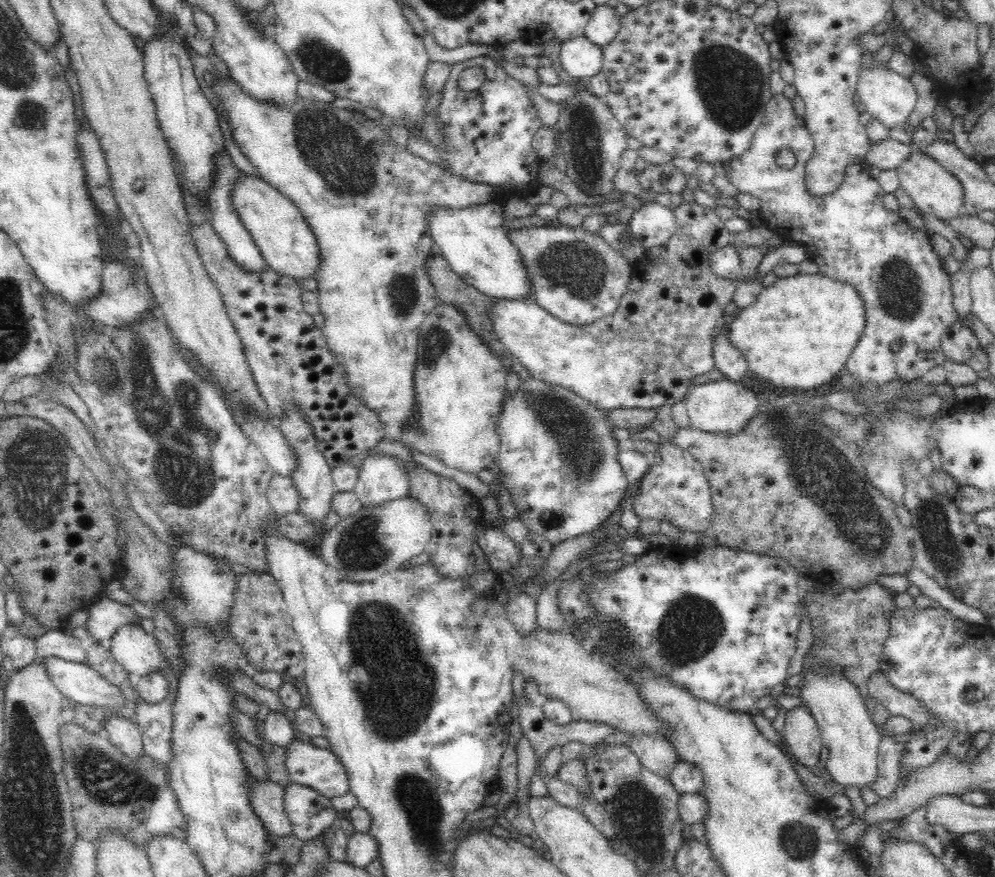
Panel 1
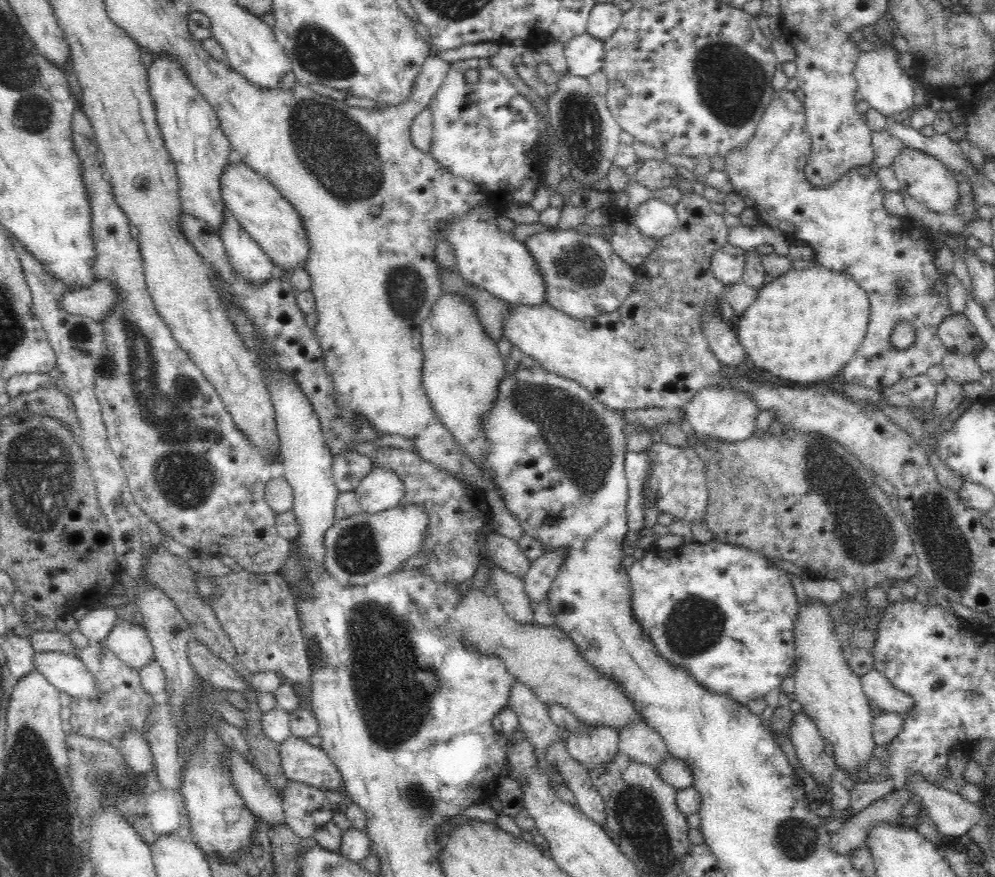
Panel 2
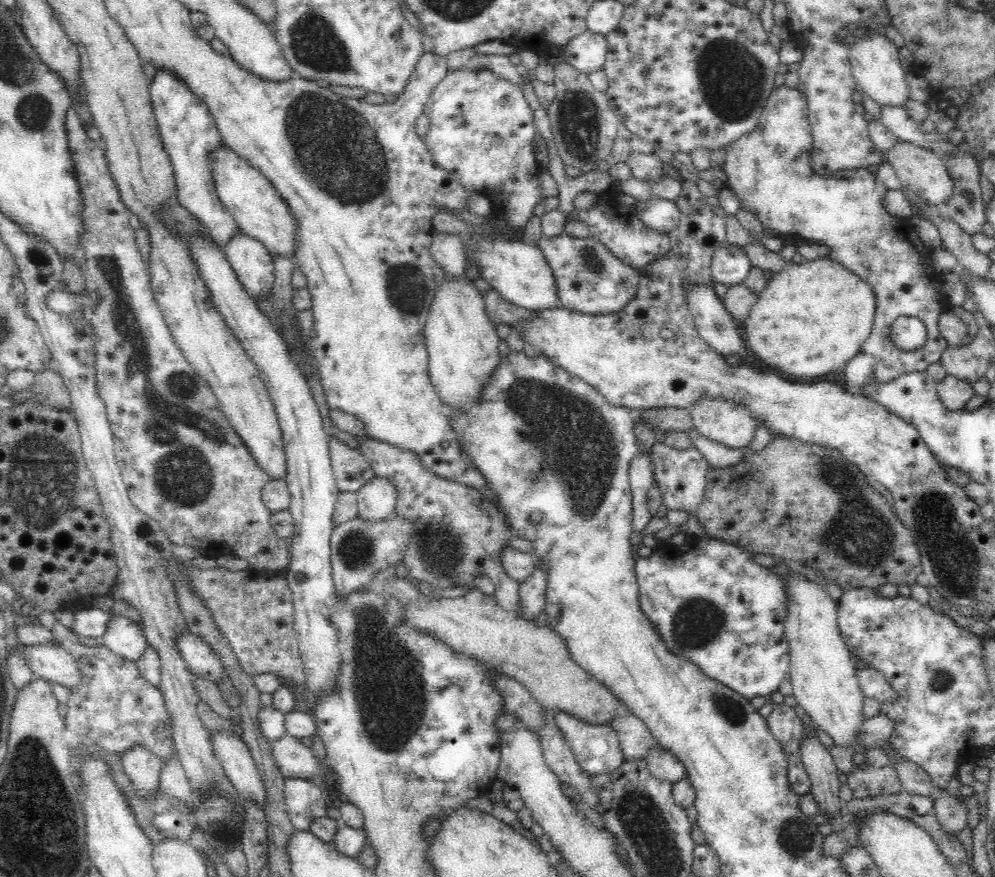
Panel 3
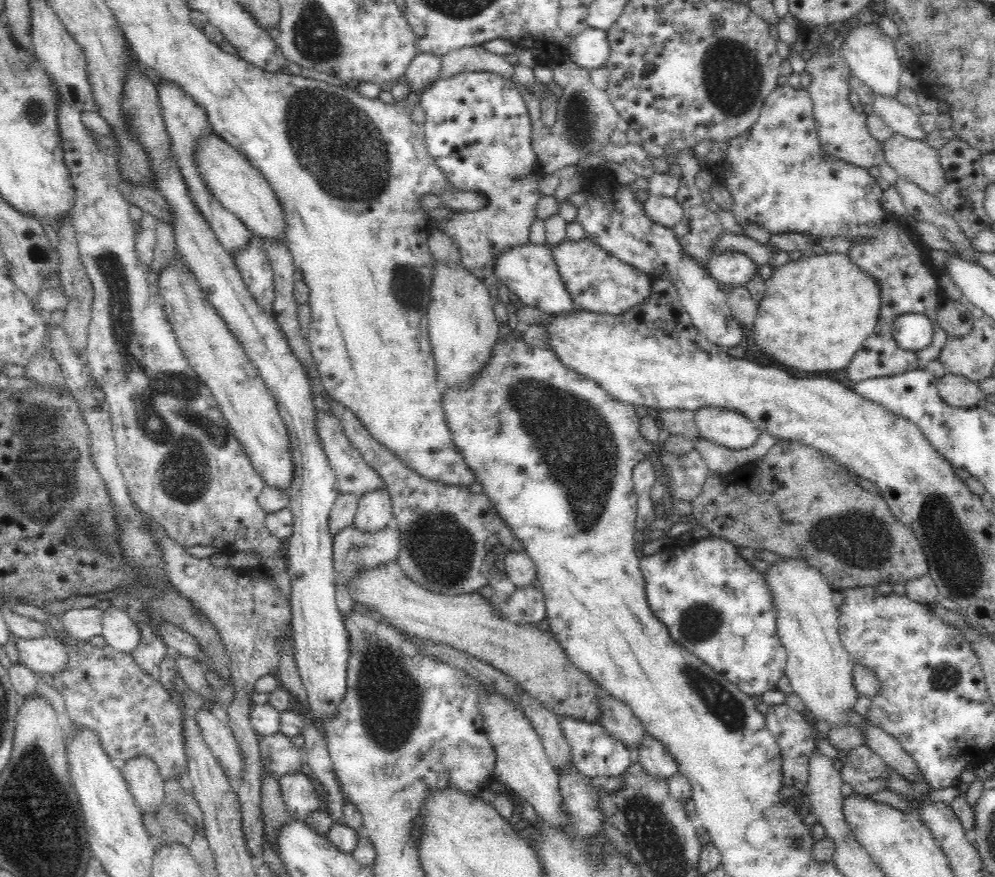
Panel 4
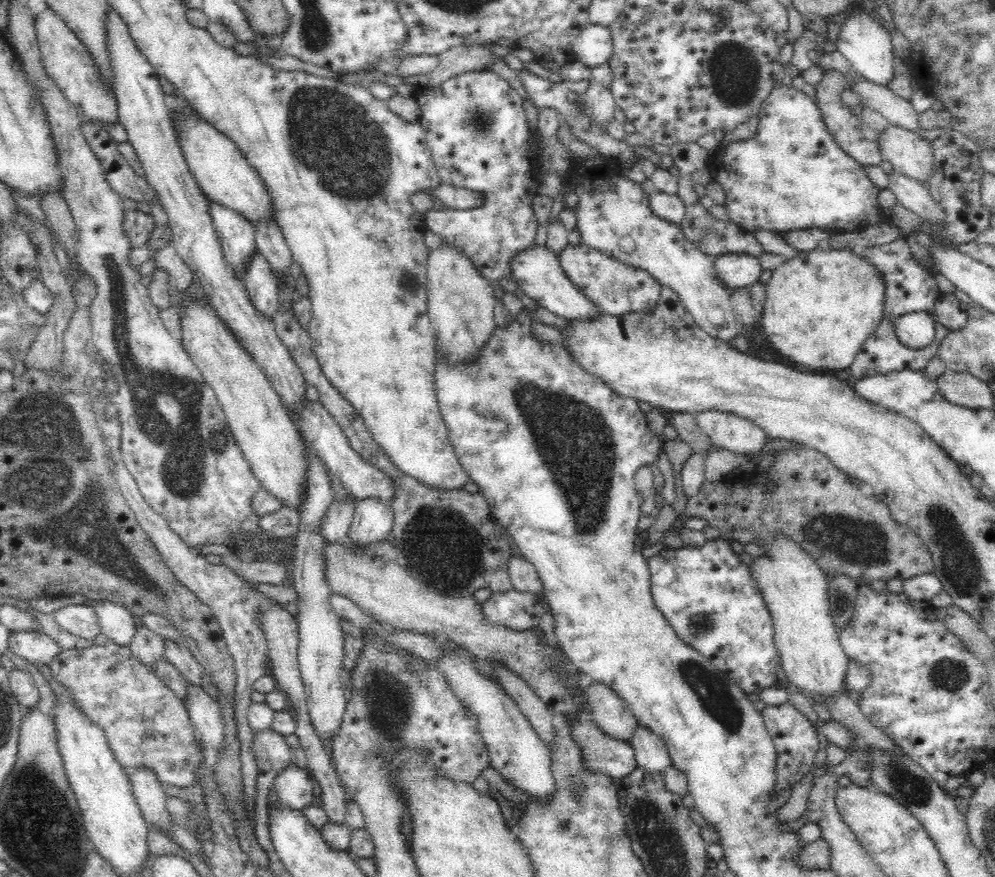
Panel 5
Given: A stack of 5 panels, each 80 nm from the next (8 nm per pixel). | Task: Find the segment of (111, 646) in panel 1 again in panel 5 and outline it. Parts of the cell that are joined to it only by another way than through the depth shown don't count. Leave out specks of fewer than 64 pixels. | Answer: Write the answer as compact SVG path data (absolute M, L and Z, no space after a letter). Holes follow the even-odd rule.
M96 601L91 606L98 616L101 633L117 646L129 648L134 642L137 620L127 608L108 601Z

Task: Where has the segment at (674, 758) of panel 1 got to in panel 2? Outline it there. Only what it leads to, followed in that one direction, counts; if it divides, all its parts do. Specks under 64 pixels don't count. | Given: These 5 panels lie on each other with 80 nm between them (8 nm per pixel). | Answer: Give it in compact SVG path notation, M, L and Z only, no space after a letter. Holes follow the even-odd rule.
M635 722L619 730L619 752L628 754L634 762L646 764L656 770L670 756L668 745L646 723Z

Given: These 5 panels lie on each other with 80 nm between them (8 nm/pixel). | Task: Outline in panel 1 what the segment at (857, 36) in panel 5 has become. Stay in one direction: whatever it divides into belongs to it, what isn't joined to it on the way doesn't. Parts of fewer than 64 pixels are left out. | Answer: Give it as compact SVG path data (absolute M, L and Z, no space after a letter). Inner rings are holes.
M876 63L872 67L861 67L857 82L864 110L884 127L891 130L909 130L910 116L917 103L917 90L910 79L905 79L888 67L886 63Z

